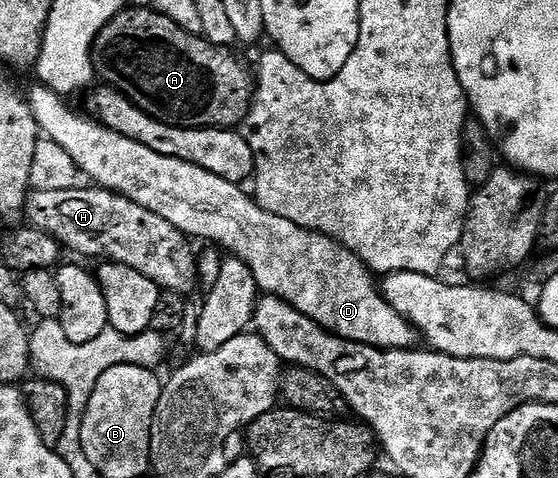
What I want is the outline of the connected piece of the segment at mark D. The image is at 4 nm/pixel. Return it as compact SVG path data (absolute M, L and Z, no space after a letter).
M37 82L34 85L27 92L27 99L38 128L48 139L59 142L59 146L63 146L67 154L71 154L77 164L78 173L85 175L86 172L93 179L90 181L94 185L127 197L131 202L151 210L151 214L159 214L159 218L167 218L167 222L171 222L171 226L179 229L184 236L198 236L201 240L207 240L203 242L212 242L222 249L230 248L233 251L230 253L251 270L262 293L278 296L283 302L295 306L299 314L307 314L311 322L323 326L332 336L376 348L412 348L418 343L417 329L385 301L374 273L338 240L324 236L321 232L300 228L295 226L295 222L287 222L287 218L265 212L250 193L248 196L244 192L246 189L242 185L227 182L227 178L219 178L219 174L211 174L199 166L191 166L191 162L167 158L167 154L155 154L155 150L147 150L147 146L131 138L123 138L123 134L103 126L98 120L68 108L65 105L68 104L66 97L52 92L44 84Z

